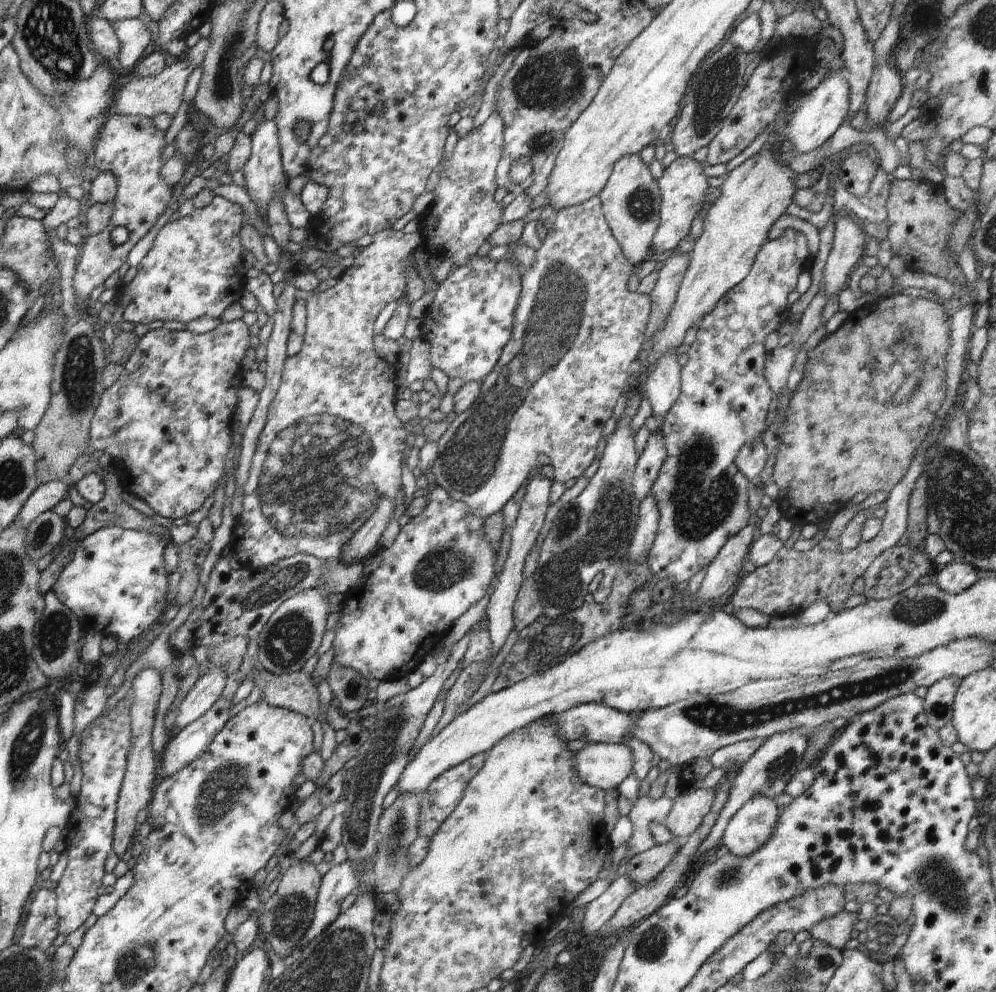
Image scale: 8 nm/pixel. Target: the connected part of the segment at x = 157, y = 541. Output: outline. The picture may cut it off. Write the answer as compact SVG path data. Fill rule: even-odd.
M106 527L71 548L73 538L65 543L73 552L68 564L52 586L58 600L81 622L84 632L115 636L120 642L132 642L151 627L161 624L163 615L172 606L166 600L169 570L164 560L167 540L145 530Z

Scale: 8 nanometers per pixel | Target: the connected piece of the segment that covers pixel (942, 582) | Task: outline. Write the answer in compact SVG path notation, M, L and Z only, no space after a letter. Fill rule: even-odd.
M956 560L937 568L936 572L936 584L951 595L964 592L979 579L978 571L973 566L958 563Z

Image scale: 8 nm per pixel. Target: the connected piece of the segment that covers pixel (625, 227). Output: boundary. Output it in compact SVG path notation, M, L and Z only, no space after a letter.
M626 155L616 161L606 186L597 194L610 232L619 242L622 254L636 268L652 257L652 246L660 219L661 192L650 168L638 155Z

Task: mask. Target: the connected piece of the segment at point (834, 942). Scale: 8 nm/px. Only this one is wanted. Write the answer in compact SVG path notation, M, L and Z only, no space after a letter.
M845 909L826 920L811 926L807 931L812 939L818 939L838 950L844 950L846 942L850 940L850 932L857 926L858 913L847 912Z

